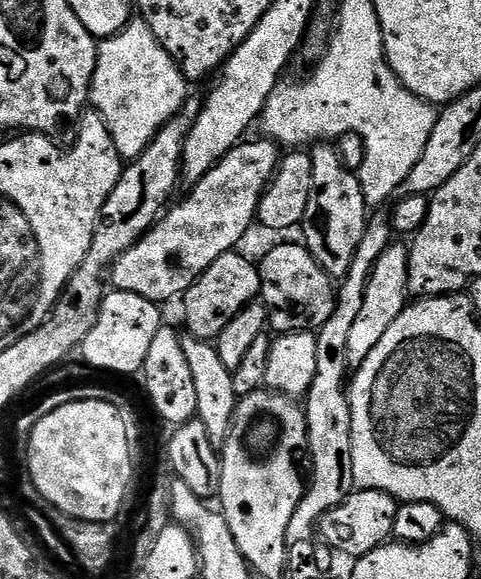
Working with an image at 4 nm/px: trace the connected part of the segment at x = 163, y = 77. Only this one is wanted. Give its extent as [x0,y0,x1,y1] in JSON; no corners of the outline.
[89,20,190,162]

